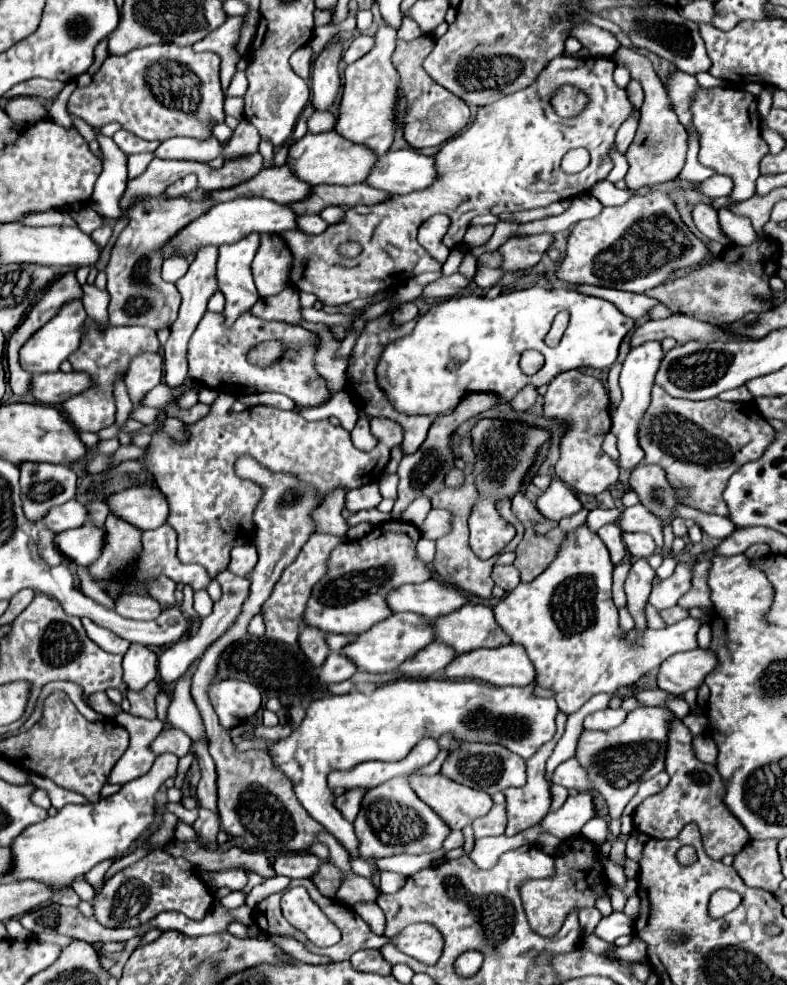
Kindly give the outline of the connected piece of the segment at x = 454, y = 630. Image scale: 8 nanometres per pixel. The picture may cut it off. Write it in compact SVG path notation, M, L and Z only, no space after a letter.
M464 604L460 610L432 622L436 640L452 646L458 654L478 648L500 648L512 642L496 624L492 608L484 604Z

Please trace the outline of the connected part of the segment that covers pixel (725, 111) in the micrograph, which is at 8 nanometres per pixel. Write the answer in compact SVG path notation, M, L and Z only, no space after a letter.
M710 88L696 94L692 102L692 114L692 122L700 134L698 160L718 174L726 174L734 180L734 190L730 194L732 202L750 198L756 192L760 160L764 154L768 154L768 144L760 136L758 98L742 89Z

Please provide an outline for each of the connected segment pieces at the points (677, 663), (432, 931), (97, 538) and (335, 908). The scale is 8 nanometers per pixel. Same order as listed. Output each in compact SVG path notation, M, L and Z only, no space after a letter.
M690 650L680 652L664 660L664 664L658 670L658 688L682 696L688 690L698 688L704 678L716 668L718 658L712 650Z
M412 924L400 936L394 938L394 944L402 952L406 952L408 956L412 956L424 964L436 964L436 960L442 954L444 940L434 926Z
M88 520L80 528L56 534L54 542L70 562L76 562L78 566L88 566L100 558L106 542L106 530L98 528L92 520Z
M306 878L306 880L292 880L290 886L304 886L308 890L308 894L312 896L312 900L320 906L320 910L340 928L342 932L342 940L336 944L336 946L330 946L330 948L318 948L314 946L312 942L308 942L306 938L300 938L300 936L292 936L296 938L298 942L302 942L306 946L306 950L314 952L314 954L324 954L324 956L330 956L334 962L340 962L340 960L348 960L356 950L362 950L362 948L380 948L382 944L388 942L388 938L384 936L376 936L370 932L368 924L348 906L342 906L338 902L334 902L332 898L326 898L322 896L316 886Z

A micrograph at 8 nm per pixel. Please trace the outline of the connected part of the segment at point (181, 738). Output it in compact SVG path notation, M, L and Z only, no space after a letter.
M168 728L168 730L162 730L160 734L158 734L158 738L154 740L154 744L152 744L152 750L156 752L156 754L162 754L162 752L172 752L172 754L176 754L178 758L182 758L182 756L186 756L188 752L190 752L190 748L192 748L192 738L188 736L188 734L184 734L182 730L178 730L178 728Z

